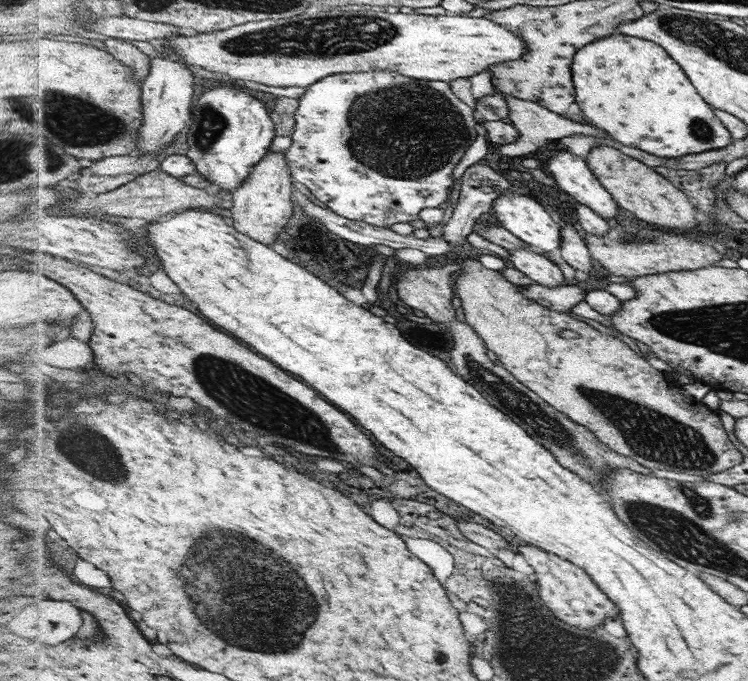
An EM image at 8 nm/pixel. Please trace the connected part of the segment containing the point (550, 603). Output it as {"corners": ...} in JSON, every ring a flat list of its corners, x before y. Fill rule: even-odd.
{"corners":[[534,545,518,546,518,553,523,554,528,564,534,568,534,577,538,579,542,588,538,592,541,593,542,600,545,600,546,608,550,608,550,612,554,612,558,620,570,626,595,630,602,628,606,620,620,617,620,609,585,569]]}

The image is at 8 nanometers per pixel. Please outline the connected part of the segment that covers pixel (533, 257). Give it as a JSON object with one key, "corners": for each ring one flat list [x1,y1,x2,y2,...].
{"corners":[[508,250,509,258,516,270,520,270,536,282,536,285,548,289,559,288,565,281,562,271,551,259,534,250]]}

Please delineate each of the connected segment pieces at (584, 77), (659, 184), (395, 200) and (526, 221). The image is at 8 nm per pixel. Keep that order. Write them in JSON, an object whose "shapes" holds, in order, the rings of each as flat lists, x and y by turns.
{"shapes":[[[617,31,612,34,604,40,600,39,600,42,594,41,582,47,573,58,572,74,574,88,578,92,578,106,592,126,604,130,612,140,664,159,698,155,732,146,732,134,728,128,714,116,714,110,702,100,701,93,696,92,697,87,692,86,693,81,686,78,681,65,661,45]],[[598,146,594,152,591,151,586,164,596,174,597,180,609,190,617,204,639,220,684,233,694,229,701,230,702,218,689,196,674,188,664,176,656,174,650,166,610,146]],[[370,70,370,72,344,72,344,74,334,74,325,77,322,80,318,80,317,83,314,83,310,87,306,87,306,91,299,98,300,106,297,108,296,114,296,122,297,126,294,129,294,134,292,134,292,146,288,148,284,152,285,154,285,162,286,165,289,166,289,172,293,174,293,178,295,182,299,182,304,184,306,188,312,194,312,198,318,203,324,202,326,204,326,208,331,212,334,212,338,216,342,216,343,218,352,220,352,221,361,221,365,224,376,226,380,228,389,228,394,224,398,223,410,223,418,220,418,212,424,210,424,208,438,208,440,204,444,204,446,200,448,200,448,194,450,194,450,188,454,186,454,176,452,176,452,172,454,172,454,168,458,166,458,162,464,158,464,154,466,154,466,150,472,146,472,142,476,140,476,136,478,136,478,132,474,130,476,128,476,120,474,120,474,116,472,116,472,108,470,106,466,106,462,100,458,100,454,94,452,94,452,90,450,90,450,86,448,83,442,82,440,80,416,80,416,78,408,78,408,76,402,76,402,74,398,74,398,72,392,72,392,70]],[[506,192,494,200,493,210,495,223,509,230,532,248,539,248,554,255,560,251,562,232,560,224,557,224,557,217,532,197,526,198,526,195]]]}

